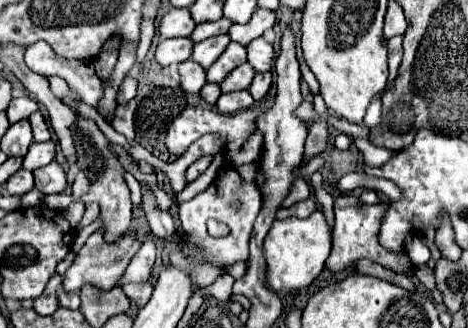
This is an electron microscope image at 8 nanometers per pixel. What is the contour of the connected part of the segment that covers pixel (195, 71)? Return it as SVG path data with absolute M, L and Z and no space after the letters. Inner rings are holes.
M192 58L178 64L178 72L180 72L180 84L186 92L200 92L200 88L206 84L206 70Z

